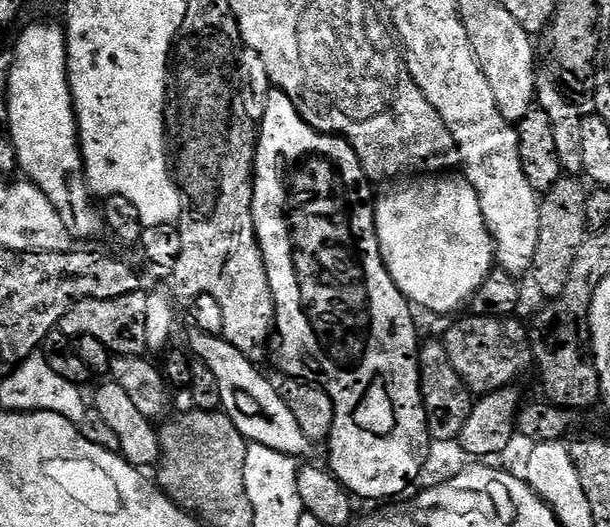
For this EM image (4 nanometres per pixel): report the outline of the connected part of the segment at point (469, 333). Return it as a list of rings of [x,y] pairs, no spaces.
[[[468,314],[466,318],[453,324],[447,336],[441,339],[449,359],[453,361],[453,369],[461,373],[467,388],[479,397],[512,386],[517,380],[515,378],[533,363],[528,328],[522,327],[515,317],[502,319],[492,315]]]

